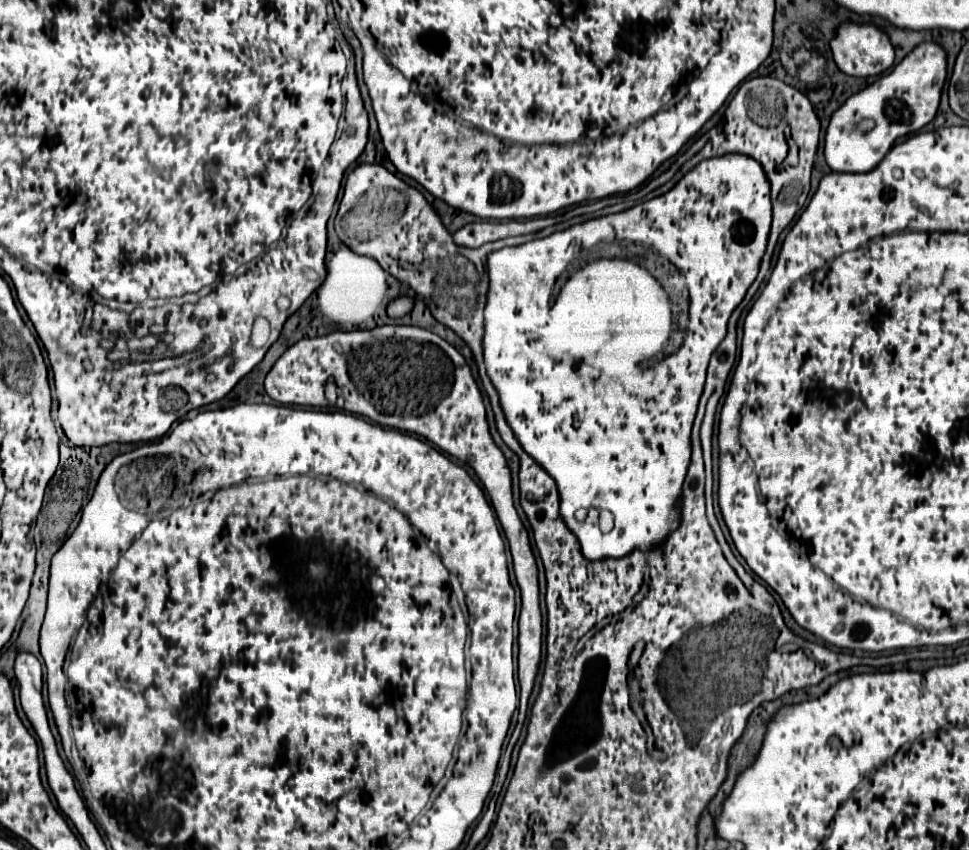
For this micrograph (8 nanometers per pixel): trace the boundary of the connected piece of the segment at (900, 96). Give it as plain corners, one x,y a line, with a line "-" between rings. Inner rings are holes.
920,43
890,73
882,75
872,85
846,99
846,103
838,111
834,111
830,125
826,129
824,155
830,169
850,173
868,173
870,169
874,169
890,151
896,139
920,131
934,119
944,79
946,79
944,49
936,43
-
866,117
874,119
874,129
866,135
856,133
854,125

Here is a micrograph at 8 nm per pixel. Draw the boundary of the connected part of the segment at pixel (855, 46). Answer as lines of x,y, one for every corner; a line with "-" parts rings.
846,23
840,25
836,37
830,41
832,57
838,65
838,69
846,75
852,77
870,77
870,75
880,75
886,69
892,67
894,63
894,47
886,33
882,33
874,25
856,25
856,23

